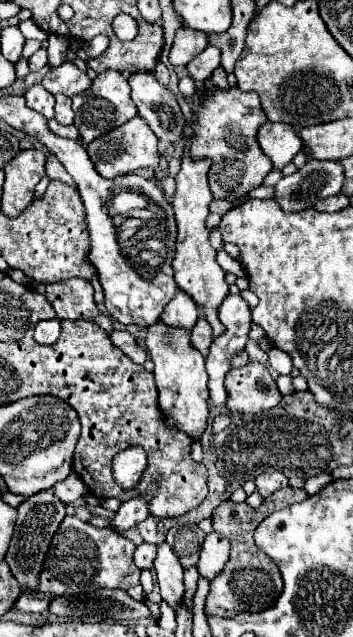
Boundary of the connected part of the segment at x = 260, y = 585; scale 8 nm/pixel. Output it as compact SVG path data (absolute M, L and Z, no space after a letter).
M225 500L219 504L211 516L215 532L231 532L231 558L225 564L223 572L211 580L211 590L205 602L207 616L233 618L239 612L263 612L275 604L283 590L281 574L275 562L271 562L253 542L253 532L257 524L267 516L267 508L251 508L249 504L235 504Z

